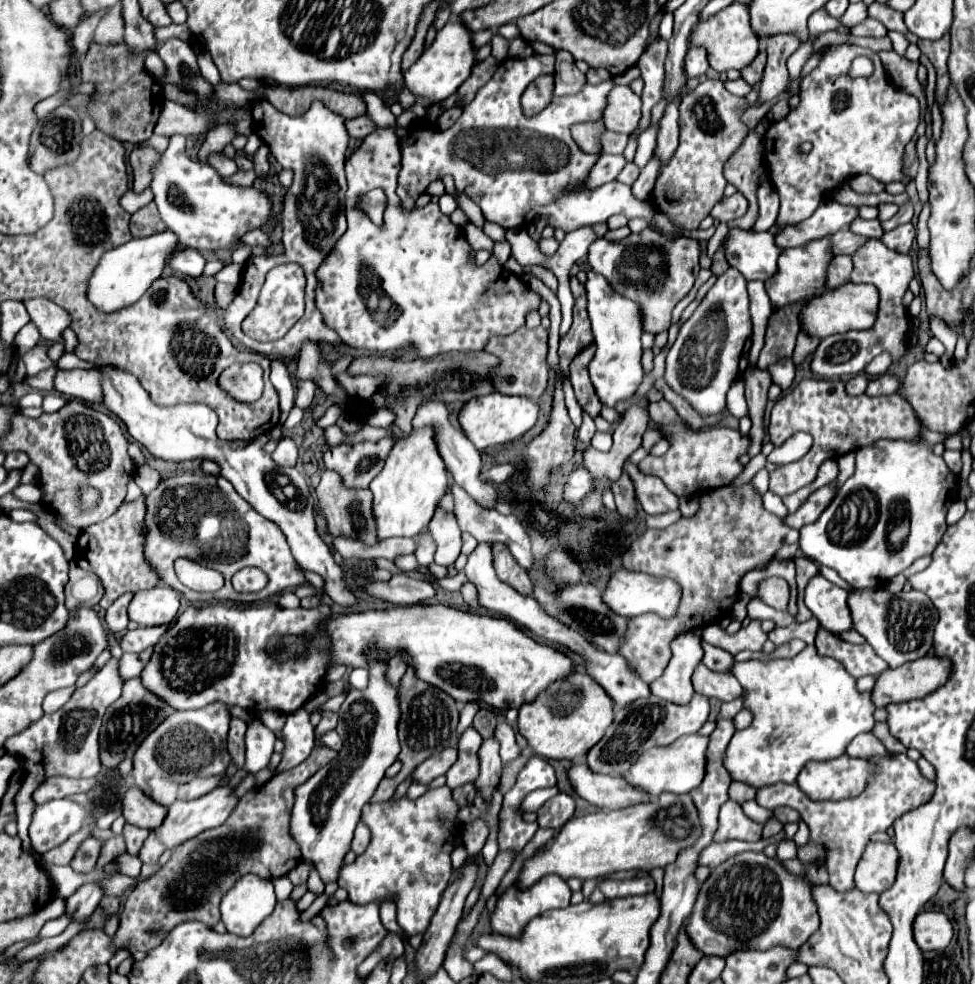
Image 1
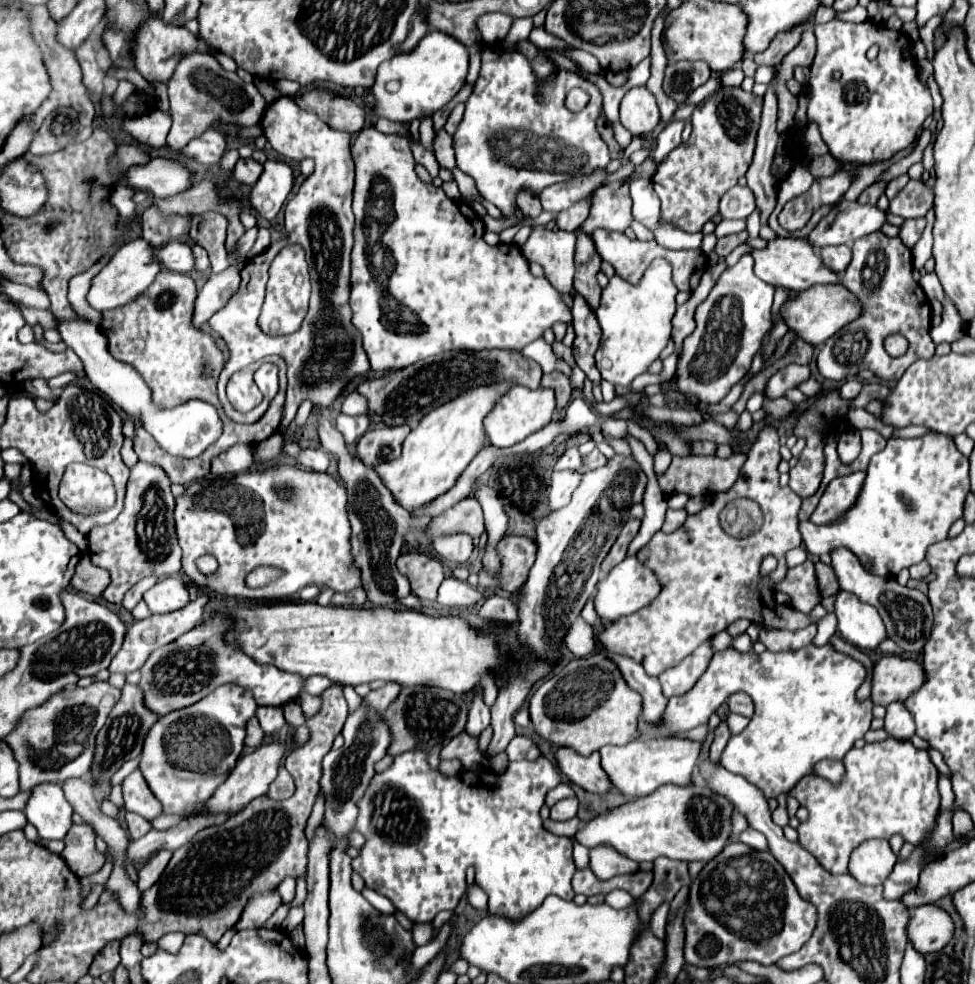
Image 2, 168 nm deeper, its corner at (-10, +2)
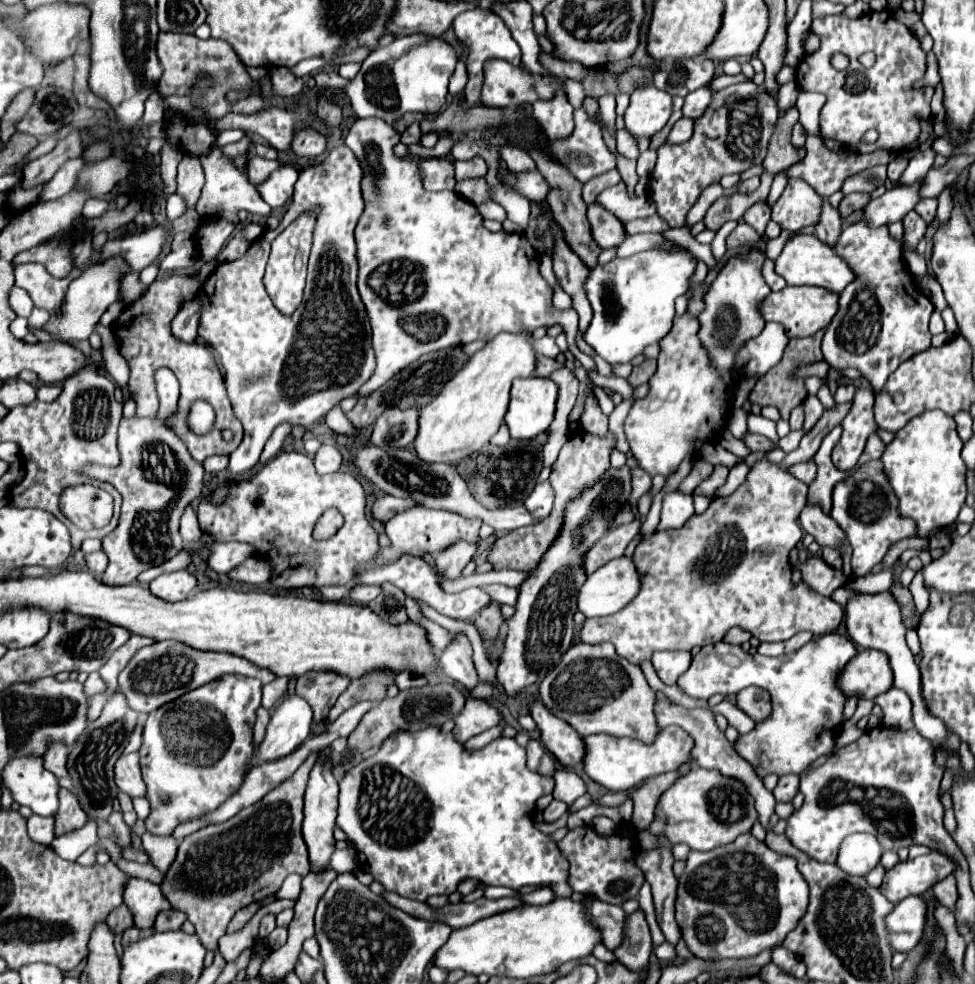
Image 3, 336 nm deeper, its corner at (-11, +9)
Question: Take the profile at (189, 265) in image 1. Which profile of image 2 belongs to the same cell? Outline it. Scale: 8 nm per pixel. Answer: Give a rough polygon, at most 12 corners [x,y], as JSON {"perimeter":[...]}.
{"perimeter":[[169,241],[155,249],[167,269],[189,273],[193,269],[191,245]]}

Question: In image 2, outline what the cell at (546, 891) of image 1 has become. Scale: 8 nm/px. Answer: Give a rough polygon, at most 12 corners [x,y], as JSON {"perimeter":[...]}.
{"perimeter":[[405,751],[357,801],[353,869],[413,923],[571,901],[545,757],[503,773]]}

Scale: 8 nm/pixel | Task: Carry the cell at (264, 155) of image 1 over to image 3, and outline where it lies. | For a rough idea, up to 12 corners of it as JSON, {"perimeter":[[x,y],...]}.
{"perimeter":[[284,164],[256,190],[270,208],[292,198],[298,170]]}

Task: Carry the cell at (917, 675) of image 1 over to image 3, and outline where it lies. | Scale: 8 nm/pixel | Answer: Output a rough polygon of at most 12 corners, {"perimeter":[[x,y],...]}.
{"perimeter":[[862,650],[838,682],[846,696],[872,700],[892,688],[888,658]]}

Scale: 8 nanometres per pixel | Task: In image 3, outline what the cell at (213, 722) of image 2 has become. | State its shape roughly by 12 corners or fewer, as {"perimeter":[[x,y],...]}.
{"perimeter":[[216,678],[148,714],[152,834],[244,780],[262,682]]}

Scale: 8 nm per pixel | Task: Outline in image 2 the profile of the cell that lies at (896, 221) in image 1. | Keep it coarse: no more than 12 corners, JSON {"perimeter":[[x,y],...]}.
{"perimeter":[[909,181],[889,203],[903,219],[925,217],[933,187]]}

